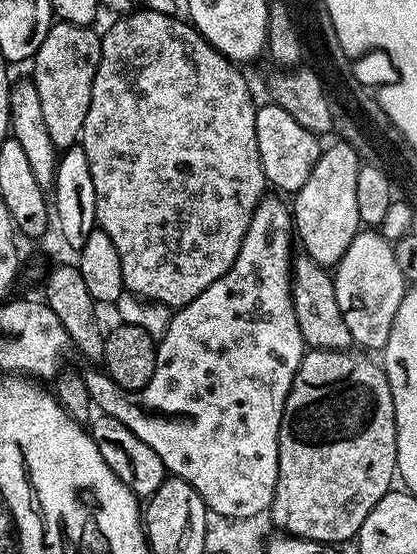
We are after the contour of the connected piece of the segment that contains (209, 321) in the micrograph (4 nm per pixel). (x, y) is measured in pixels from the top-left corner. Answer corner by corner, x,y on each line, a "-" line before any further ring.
263,197
254,209
254,215
248,224
248,232
244,236
244,244
240,244
240,252
236,256
232,268
228,268
228,272
224,272
224,276
220,276
220,280
208,284
208,288
204,288
204,292
200,292
200,296
196,296
196,300
192,300
186,306
177,307
171,313
168,332
157,343
156,372
144,388
139,390
120,388
105,372
85,375
86,387
92,396
95,407
101,413
120,420
120,424
124,424
132,432
136,432
136,436
140,436
140,440
144,440
144,444
148,444
148,448
152,448
156,452
156,456
160,456
160,460
173,477
182,478
188,484
192,484
192,488
206,503
207,511
214,511
225,520
250,517
270,509
278,479
280,420
282,413
284,413
286,397
292,388
294,373
300,368
302,355
308,349
305,340
300,336
300,324
296,324
296,312
292,308
292,292
290,291
290,268
292,265
290,249
296,246
292,210
287,203
285,206
280,199
270,197

